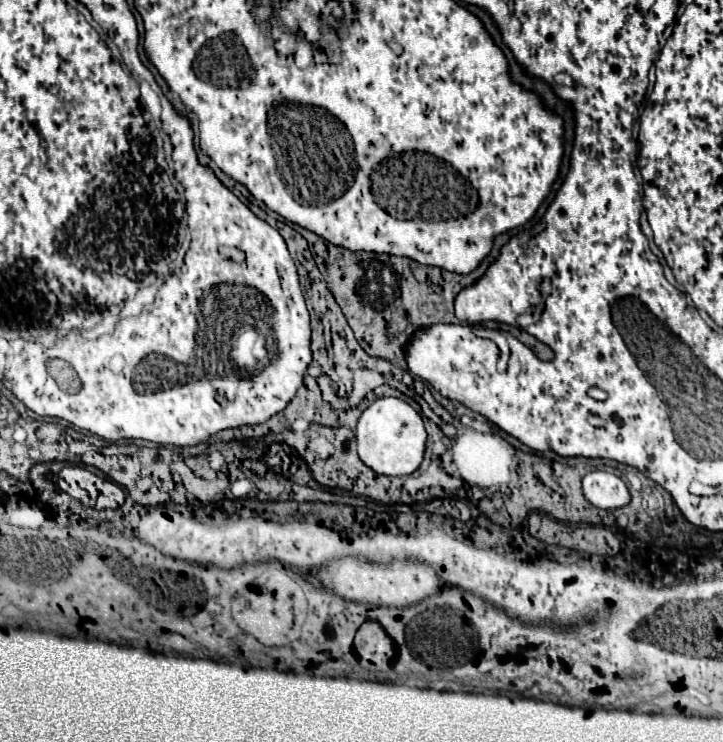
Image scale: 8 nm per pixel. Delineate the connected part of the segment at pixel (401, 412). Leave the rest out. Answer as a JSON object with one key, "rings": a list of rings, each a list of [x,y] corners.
{"rings":[[[379,397],[375,399],[359,417],[355,427],[357,449],[361,461],[379,475],[409,475],[421,461],[425,451],[425,427],[421,415],[403,399],[397,397]]]}

